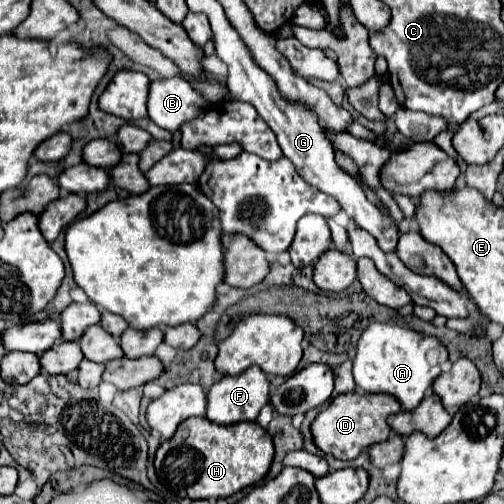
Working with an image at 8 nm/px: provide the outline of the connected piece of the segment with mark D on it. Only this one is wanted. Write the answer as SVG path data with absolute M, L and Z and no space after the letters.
M347 392L333 398L333 402L319 412L319 416L311 424L311 432L315 438L315 444L335 458L341 460L355 460L367 446L383 442L389 438L391 428L387 424L389 414L397 414L401 406L393 396L385 394L367 394L367 392Z

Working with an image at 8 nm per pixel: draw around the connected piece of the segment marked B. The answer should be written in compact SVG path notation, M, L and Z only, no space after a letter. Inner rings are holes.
M163 78L149 86L149 118L169 132L177 132L181 124L201 116L207 106L209 102L187 78Z

